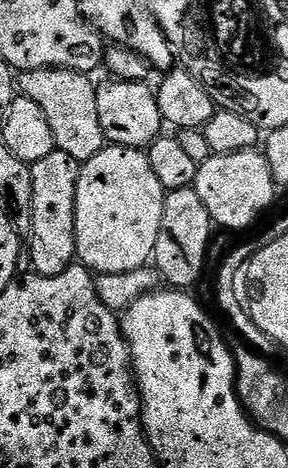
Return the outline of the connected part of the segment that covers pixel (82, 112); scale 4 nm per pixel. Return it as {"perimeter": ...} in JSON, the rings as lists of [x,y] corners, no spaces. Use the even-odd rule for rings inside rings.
{"perimeter":[[[67,68],[32,70],[21,73],[16,80],[21,95],[32,98],[32,102],[36,102],[36,106],[40,106],[40,110],[44,110],[44,118],[48,118],[48,126],[52,126],[55,149],[64,154],[72,154],[72,158],[76,158],[80,162],[91,160],[101,148],[107,147],[104,130],[100,130],[100,110],[96,110],[98,88],[90,80],[93,79],[87,73],[73,72]]]}

